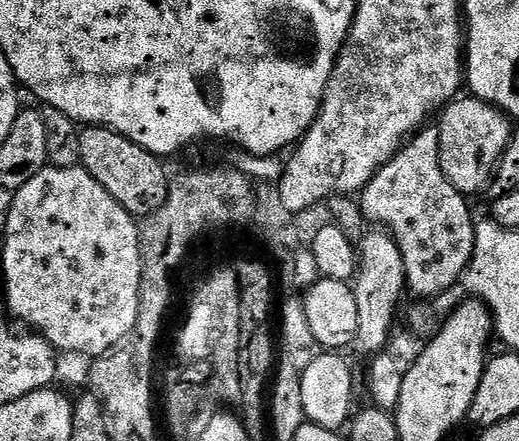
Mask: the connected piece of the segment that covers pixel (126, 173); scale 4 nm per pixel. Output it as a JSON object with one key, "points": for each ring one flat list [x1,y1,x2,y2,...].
{"points":[[89,126,78,133,83,169,97,180,97,184,101,184,101,188,105,188,105,192,109,192,109,196,113,196,113,200,117,200,117,204,121,204,121,208,143,220,167,203,172,179,167,176,164,159,160,155,133,144,133,140,104,126]]}

